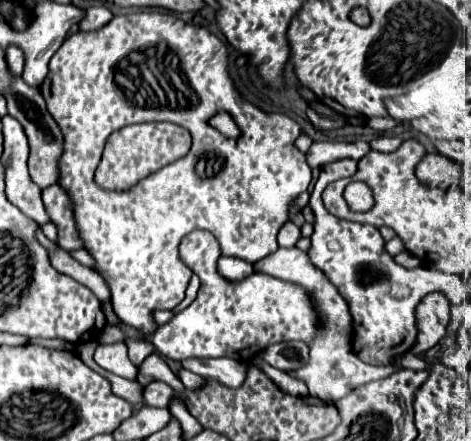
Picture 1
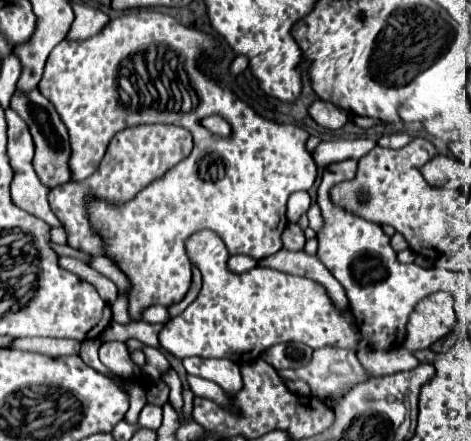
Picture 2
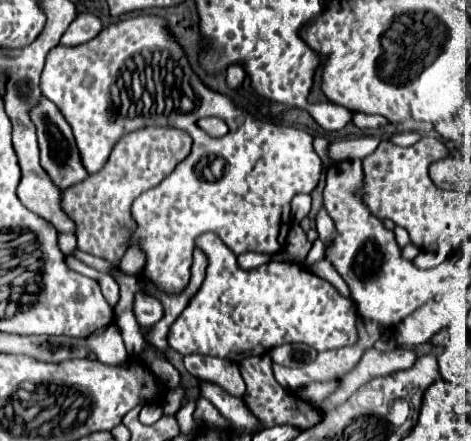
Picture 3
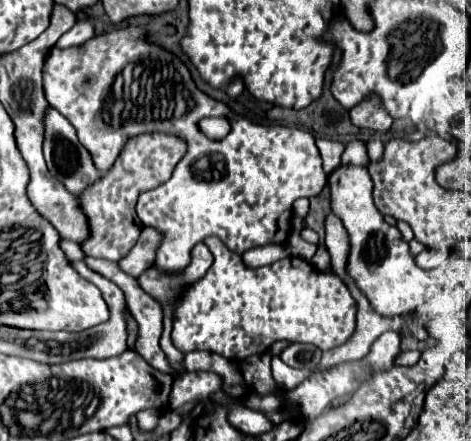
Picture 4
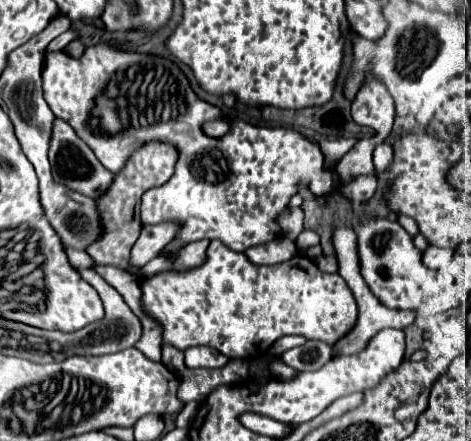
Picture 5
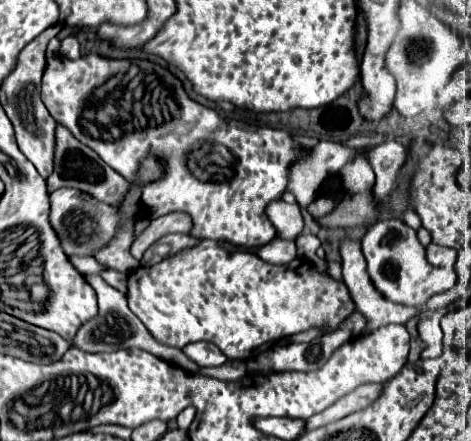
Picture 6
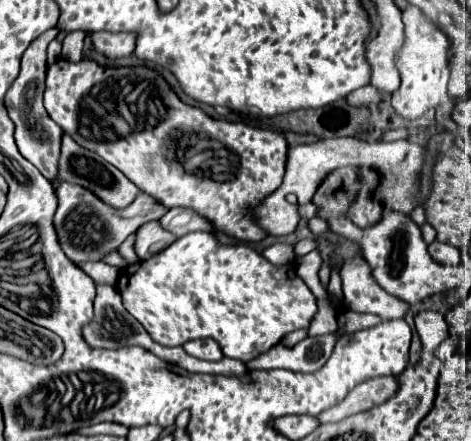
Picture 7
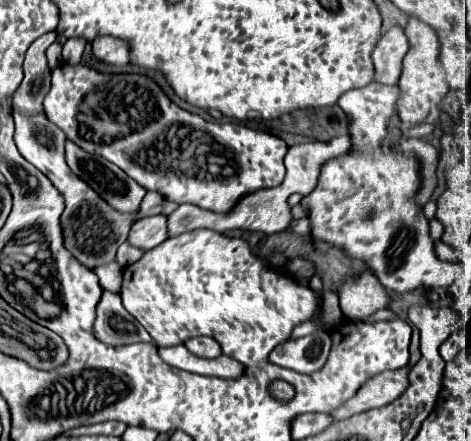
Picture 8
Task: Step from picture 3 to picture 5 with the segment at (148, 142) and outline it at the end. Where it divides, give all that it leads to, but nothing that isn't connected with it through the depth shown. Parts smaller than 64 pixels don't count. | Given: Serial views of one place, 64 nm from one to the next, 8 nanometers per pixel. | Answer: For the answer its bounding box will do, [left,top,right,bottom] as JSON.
[88,142,176,276]

